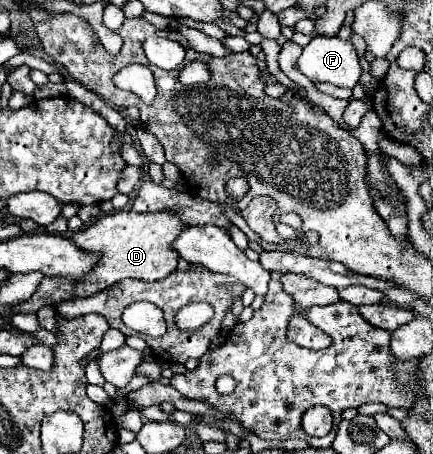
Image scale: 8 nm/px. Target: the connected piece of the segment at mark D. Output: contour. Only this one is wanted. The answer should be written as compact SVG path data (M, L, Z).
M114 210L102 214L94 224L70 236L80 248L102 254L98 268L94 268L94 272L90 272L90 276L82 284L66 284L64 280L54 280L54 276L50 278L46 276L38 292L26 304L18 304L16 312L36 312L46 304L58 304L62 300L70 300L70 296L92 296L94 292L106 290L108 286L124 278L138 278L146 282L162 280L172 272L176 272L178 268L180 254L172 244L182 234L184 228L188 228L188 224L182 222L182 216L178 216L178 212L168 212L168 210L146 212L146 214L138 214L134 210Z

